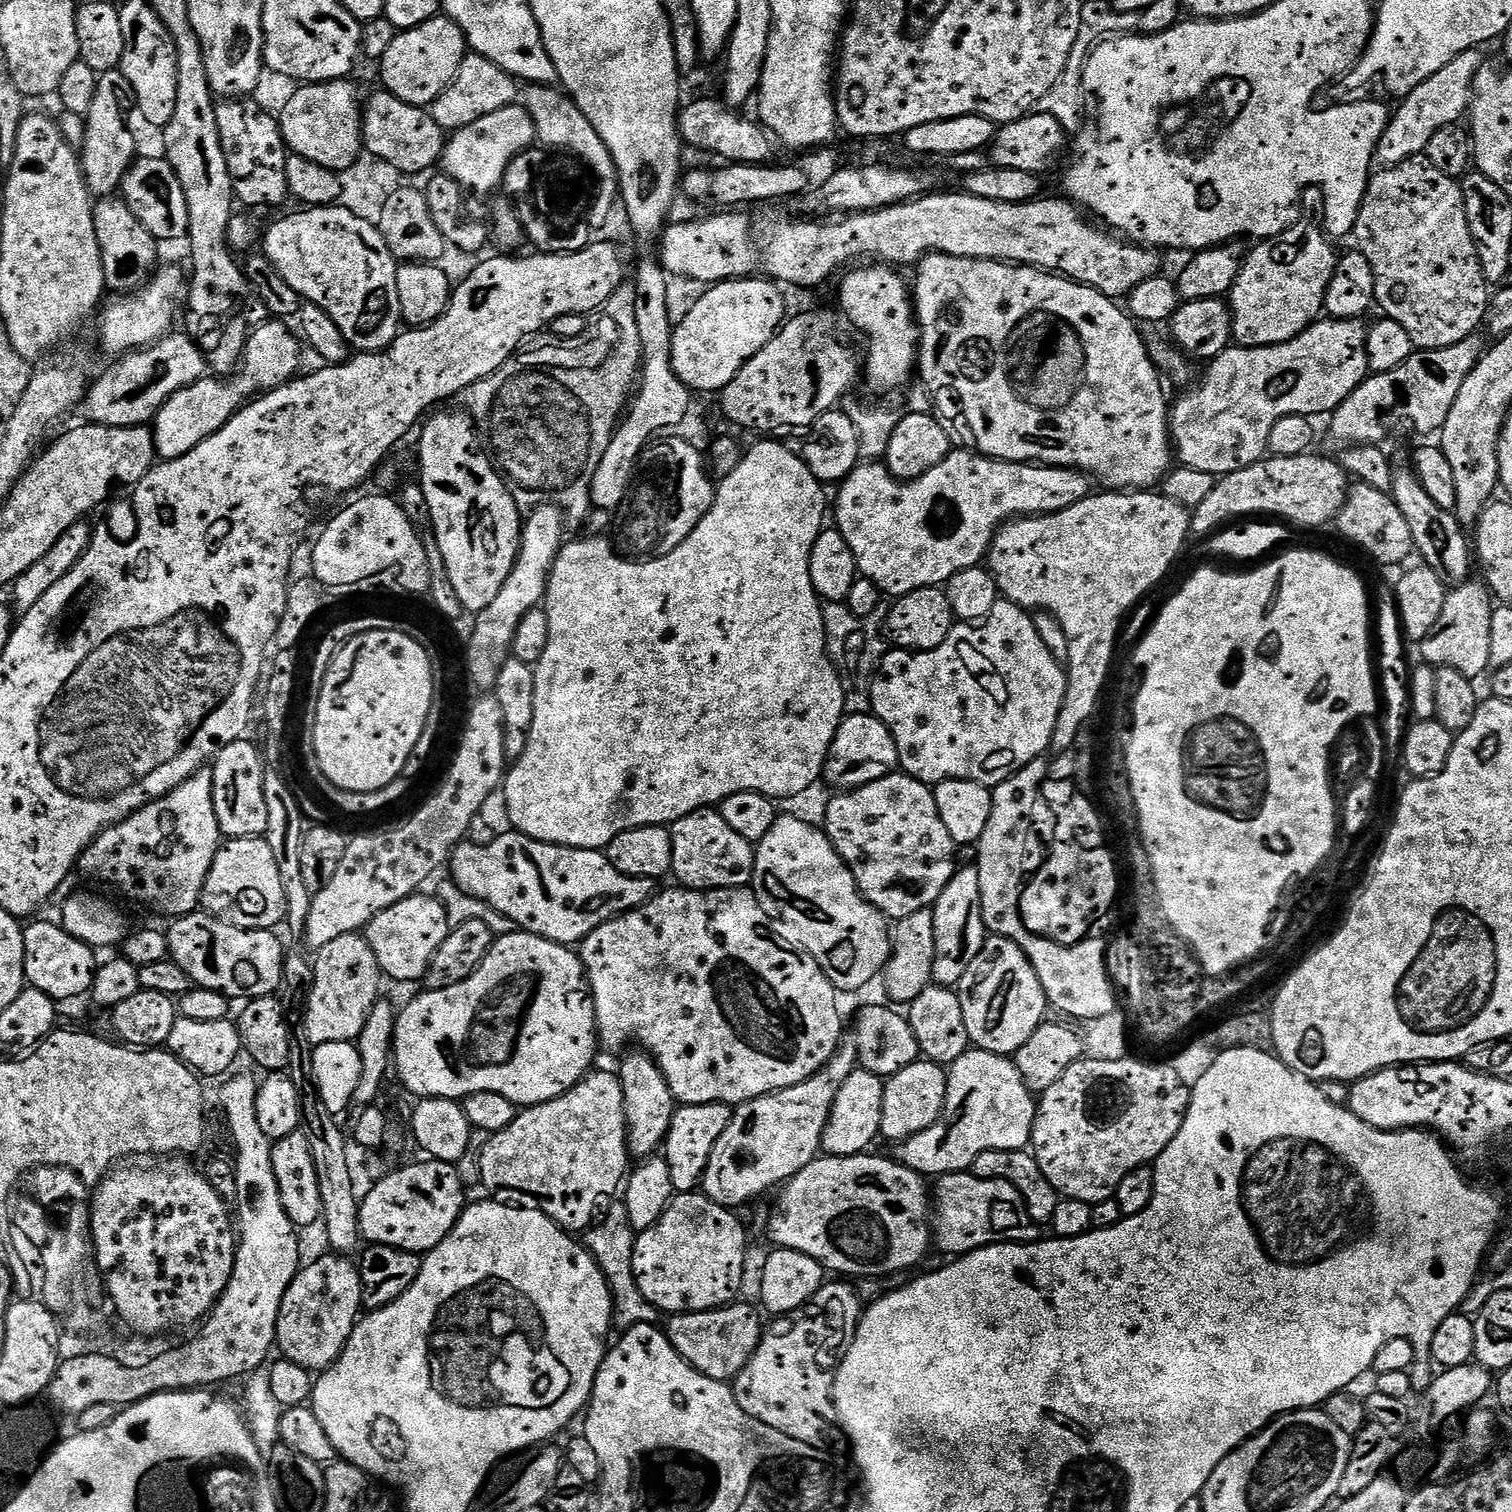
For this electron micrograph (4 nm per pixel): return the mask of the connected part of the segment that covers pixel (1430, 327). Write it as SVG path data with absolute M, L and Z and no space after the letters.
M1411 156L1393 168L1381 167L1368 177L1368 189L1358 210L1355 247L1374 270L1376 304L1389 320L1410 334L1412 347L1445 348L1462 342L1485 323L1490 303L1490 281L1482 274L1478 250L1466 222L1466 206L1459 183L1430 166L1427 156Z

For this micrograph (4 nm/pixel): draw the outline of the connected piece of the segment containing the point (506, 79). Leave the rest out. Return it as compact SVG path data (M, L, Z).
M475 54L465 55L462 66L458 66L458 74L438 94L438 98L430 106L434 122L445 130L455 130L470 126L470 122L478 122L478 118L486 118L486 114L494 114L494 110L502 110L513 103L518 96L517 81L510 73L504 72L494 62Z

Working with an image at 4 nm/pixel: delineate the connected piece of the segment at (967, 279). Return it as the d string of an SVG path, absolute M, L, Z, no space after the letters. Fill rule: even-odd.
M929 252L927 256L921 256L915 265L914 271L917 272L916 288L914 284L914 316L918 321L920 330L920 350L918 353L918 376L924 379L924 384L928 387L928 392L932 396L942 396L942 414L939 413L938 419L942 430L948 432L953 445L969 452L977 453L981 456L989 456L992 460L1009 460L1012 464L1030 464L1037 463L1041 466L1051 466L1054 468L1074 468L1077 472L1086 472L1089 476L1100 480L1108 490L1152 490L1163 481L1168 475L1174 464L1174 449L1172 447L1172 438L1170 435L1170 400L1164 397L1164 388L1160 385L1162 381L1161 373L1152 362L1152 355L1148 352L1146 340L1140 337L1141 329L1137 321L1128 315L1123 307L1120 308L1115 299L1110 296L1104 296L1098 290L1094 290L1085 284L1077 284L1075 280L1067 279L1059 274L1053 274L1043 271L1039 268L1026 268L1017 266L999 260L975 260L965 256L951 256L941 252Z

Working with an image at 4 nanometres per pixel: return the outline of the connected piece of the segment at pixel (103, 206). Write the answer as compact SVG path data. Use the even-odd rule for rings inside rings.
M122 198L97 199L92 217L94 234L98 234L98 246L102 254L105 289L112 294L131 294L143 288L157 267L158 242L150 234L150 230L146 230L146 226L142 226L142 222L134 218L130 206Z

